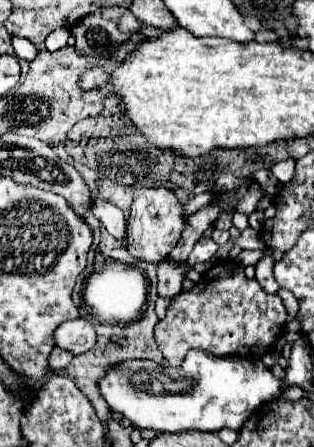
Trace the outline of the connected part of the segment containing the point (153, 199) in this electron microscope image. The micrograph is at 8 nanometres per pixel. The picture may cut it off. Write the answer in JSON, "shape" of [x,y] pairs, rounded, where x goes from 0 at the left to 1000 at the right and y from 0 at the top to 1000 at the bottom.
{"shape":[[[529,418],[439,423],[427,432],[427,454],[420,454],[414,490],[408,490],[408,508],[401,508],[414,570],[427,570],[465,588],[510,588],[561,553],[573,526],[592,508],[592,490],[580,481],[580,472],[586,472],[586,459],[567,450],[554,427],[541,427]]]}

